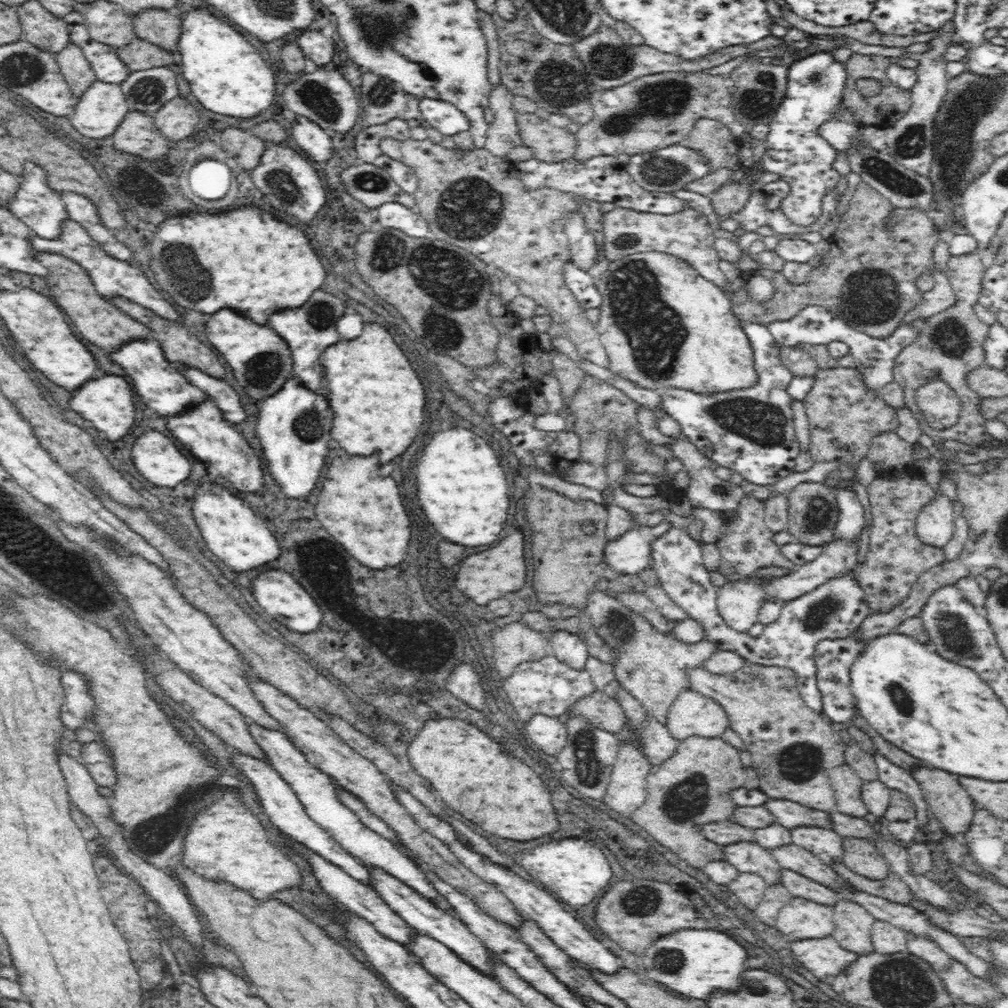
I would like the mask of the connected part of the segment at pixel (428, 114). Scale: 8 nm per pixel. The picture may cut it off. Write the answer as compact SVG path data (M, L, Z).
M422 99L419 102L421 118L444 136L466 133L470 122L456 106L435 99Z

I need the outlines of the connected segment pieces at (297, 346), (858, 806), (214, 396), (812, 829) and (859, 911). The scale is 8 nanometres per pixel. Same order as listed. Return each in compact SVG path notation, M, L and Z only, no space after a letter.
M316 290L304 306L300 306L296 310L276 312L268 320L268 326L274 328L276 333L292 348L294 377L298 377L300 381L304 382L304 386L310 390L318 390L320 382L322 382L322 368L312 368L312 366L316 364L316 360L320 358L324 348L342 340L340 334L336 332L336 322L344 316L344 310L346 310L346 306L340 298L332 296L330 292Z
M844 764L829 768L826 772L836 797L834 810L853 817L867 817L868 807L861 797L864 781L854 772L854 769Z
M182 365L178 368L194 386L198 386L202 392L208 394L208 398L212 402L218 404L218 408L224 412L226 420L230 420L234 424L240 424L240 422L248 420L248 416L242 408L242 402L240 402L240 394L223 379L208 376L200 369L190 368L189 366Z
M797 826L789 829L791 842L809 850L824 864L840 864L843 858L842 839L834 829L817 826Z
M840 898L833 906L835 929L832 936L850 952L867 955L874 950L871 932L875 918L855 902Z

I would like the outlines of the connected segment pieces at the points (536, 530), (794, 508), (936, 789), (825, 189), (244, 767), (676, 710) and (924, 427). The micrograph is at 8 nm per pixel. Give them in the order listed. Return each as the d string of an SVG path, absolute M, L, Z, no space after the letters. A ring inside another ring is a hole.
M537 488L528 494L528 520L530 520L530 562L534 562L534 591L542 603L564 603L583 611L588 603L590 590L598 589L610 597L618 594L640 593L644 583L637 575L618 573L606 564L603 558L604 546L609 541L605 528L607 507L584 500L574 502L556 492L556 504L544 500ZM534 508L540 508L536 512ZM584 522L592 522L596 527L593 534L582 531Z
M804 482L795 486L787 495L789 518L786 530L793 541L810 546L823 546L834 541L838 503L832 488L822 482Z
M923 764L911 770L911 775L918 781L924 800L927 804L928 814L934 820L942 823L942 829L950 835L959 835L963 838L968 832L975 813L975 804L971 796L956 780L954 774L946 774L942 770L928 768Z
M814 51L811 55L788 67L785 98L770 122L765 153L761 163L767 172L779 175L790 185L789 194L781 200L780 210L798 226L810 226L822 214L822 199L834 191L841 175L832 169L838 151L820 136L822 123L830 122L834 112L843 104L847 72L842 62L836 61L833 51Z
M241 752L232 754L231 759L233 760L232 764L234 767L238 770L240 769L250 782L252 782L262 806L262 811L268 815L268 818L270 818L274 825L278 826L282 833L291 837L296 842L303 844L308 850L319 854L328 862L339 866L352 876L352 878L358 879L362 884L372 884L372 881L370 881L370 871L366 869L366 866L347 850L344 850L342 845L338 844L332 835L328 834L317 822L314 822L310 818L310 815L304 809L304 805L300 803L294 791L290 789L290 785L282 779L276 769L272 768L269 763L256 760Z
M690 688L683 690L670 706L665 726L674 738L683 741L692 735L719 737L729 723L727 712L718 701Z
M977 252L951 256L947 265L946 275L955 294L954 304L948 310L942 310L919 324L920 334L916 336L916 340L905 346L895 358L893 380L903 389L906 406L919 422L921 431L933 438L935 447L942 447L940 444L944 440L958 440L974 448L989 447L988 441L993 438L986 432L986 418L980 412L980 401L983 398L971 390L966 383L966 376L984 364L986 355L982 342L986 340L989 333L990 321L982 322L973 307L978 303L985 268ZM933 379L940 379L951 384L955 394L960 398L960 407L962 407L958 422L944 430L930 426L916 405L916 389Z

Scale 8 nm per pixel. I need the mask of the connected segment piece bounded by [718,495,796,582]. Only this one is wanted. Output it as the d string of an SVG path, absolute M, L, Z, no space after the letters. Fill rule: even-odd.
M745 495L740 500L734 516L725 520L726 533L719 543L721 561L718 562L718 572L729 582L749 579L758 568L764 566L778 566L778 568L790 568L795 570L793 562L790 562L781 553L780 545L773 541L774 533L764 522L764 505L762 500Z

